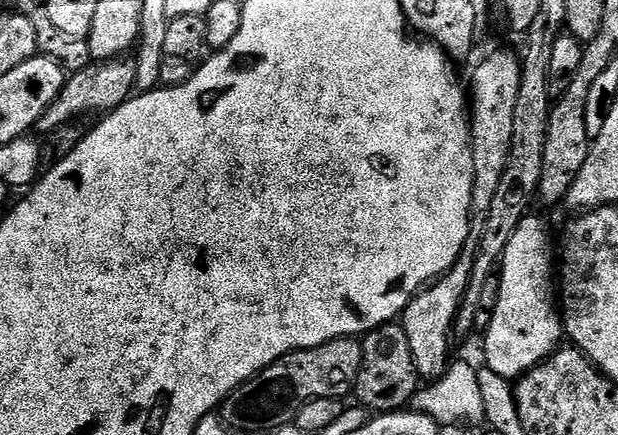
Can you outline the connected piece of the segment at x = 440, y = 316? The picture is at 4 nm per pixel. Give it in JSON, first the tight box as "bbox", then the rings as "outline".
{"bbox":[400,246,474,382],"outline":[[[467,246],[458,255],[458,260],[437,280],[425,285],[422,291],[415,292],[413,298],[402,311],[400,323],[404,334],[408,334],[408,346],[412,346],[412,362],[423,381],[433,382],[446,374],[452,363],[450,356],[450,336],[454,332],[454,320],[462,305],[474,265],[473,247]]]}

